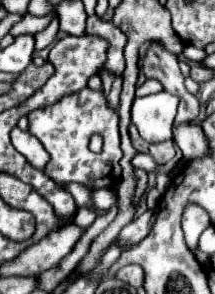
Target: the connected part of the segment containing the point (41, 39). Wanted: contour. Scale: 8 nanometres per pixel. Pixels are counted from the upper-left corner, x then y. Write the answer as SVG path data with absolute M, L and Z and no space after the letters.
M54 16L52 22L50 22L50 26L46 26L44 32L38 32L38 34L34 36L34 38L36 38L36 50L42 50L42 48L50 46L50 44L54 42L56 34L58 34L58 18Z

